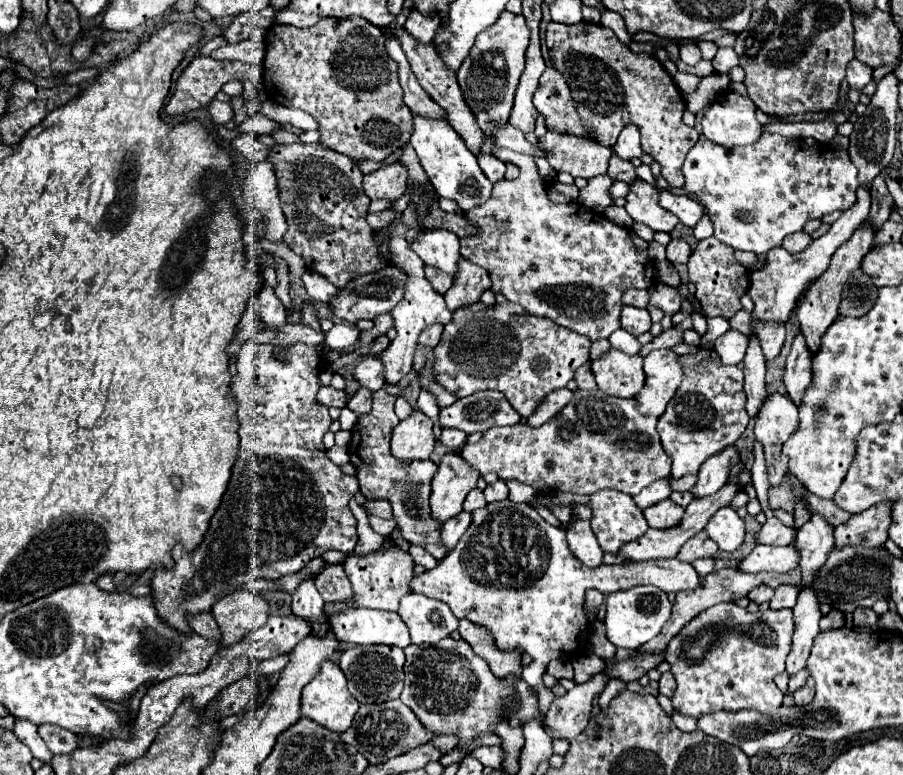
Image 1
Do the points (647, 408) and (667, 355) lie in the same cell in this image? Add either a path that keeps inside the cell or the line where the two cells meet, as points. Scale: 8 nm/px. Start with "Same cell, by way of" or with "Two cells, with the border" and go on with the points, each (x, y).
Same cell, by way of (657, 401), (660, 371)

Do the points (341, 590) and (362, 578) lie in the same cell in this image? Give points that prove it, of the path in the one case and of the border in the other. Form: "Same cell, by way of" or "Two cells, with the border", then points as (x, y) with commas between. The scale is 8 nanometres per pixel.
Two cells, with the border (325, 603), (351, 602), (355, 597), (355, 592), (353, 591), (350, 579), (347, 577), (347, 573), (345, 573), (343, 563)

